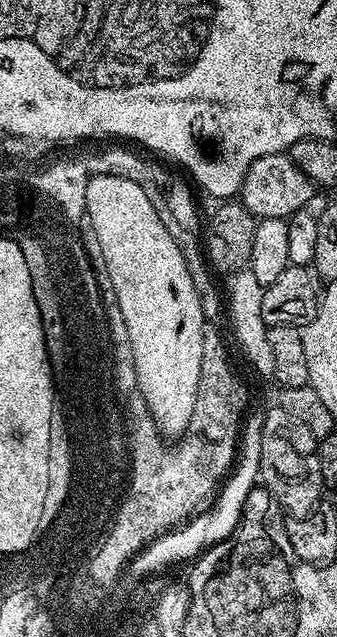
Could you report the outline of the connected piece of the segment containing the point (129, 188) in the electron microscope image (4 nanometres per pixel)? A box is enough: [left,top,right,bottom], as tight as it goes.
[86,176,208,429]

